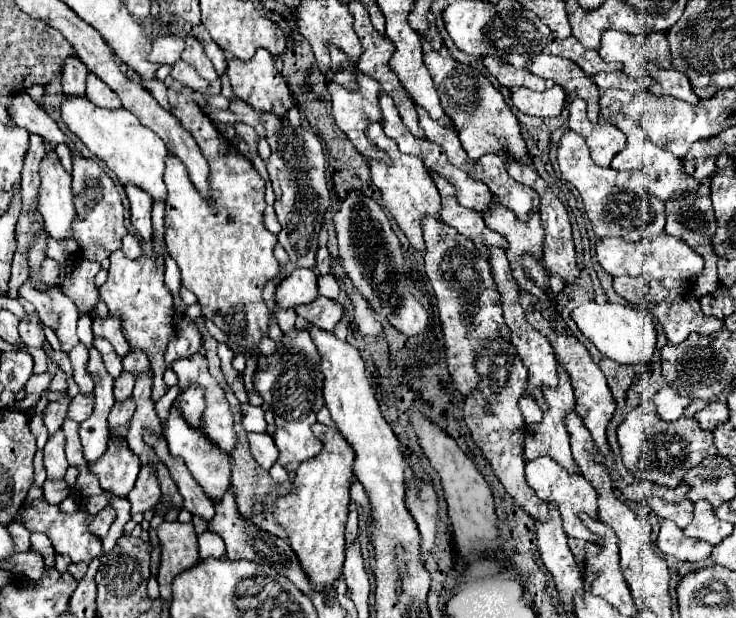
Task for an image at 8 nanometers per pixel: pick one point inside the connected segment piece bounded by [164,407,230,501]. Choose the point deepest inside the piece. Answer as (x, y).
(209, 466)

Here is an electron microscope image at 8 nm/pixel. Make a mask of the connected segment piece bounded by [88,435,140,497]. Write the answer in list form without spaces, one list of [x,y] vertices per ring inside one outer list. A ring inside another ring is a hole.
[[[110,435],[104,455],[88,467],[92,473],[96,473],[102,489],[126,497],[140,471],[140,459],[132,455],[126,439]]]

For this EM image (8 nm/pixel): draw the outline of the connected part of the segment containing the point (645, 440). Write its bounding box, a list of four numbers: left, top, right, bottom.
[618,401,716,487]

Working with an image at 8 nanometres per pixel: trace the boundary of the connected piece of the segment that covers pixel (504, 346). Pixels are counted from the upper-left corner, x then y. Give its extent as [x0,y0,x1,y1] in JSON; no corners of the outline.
[464,341,548,521]

